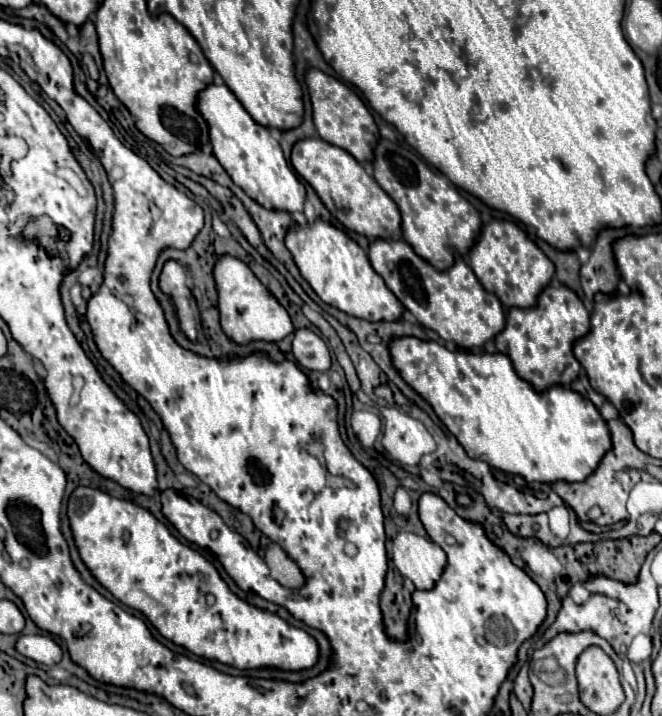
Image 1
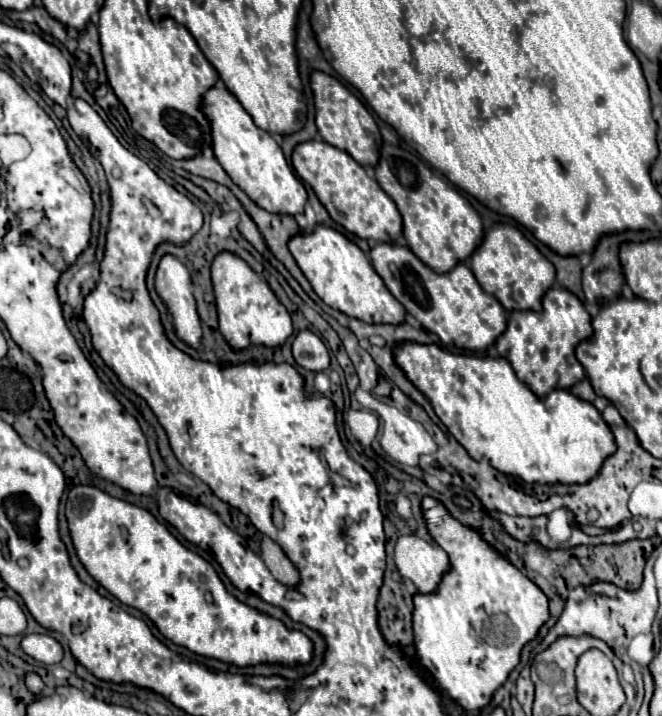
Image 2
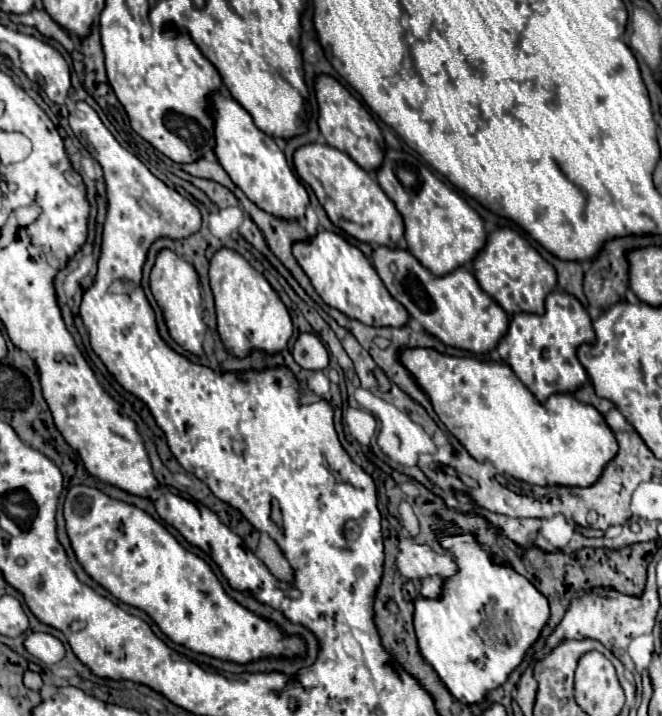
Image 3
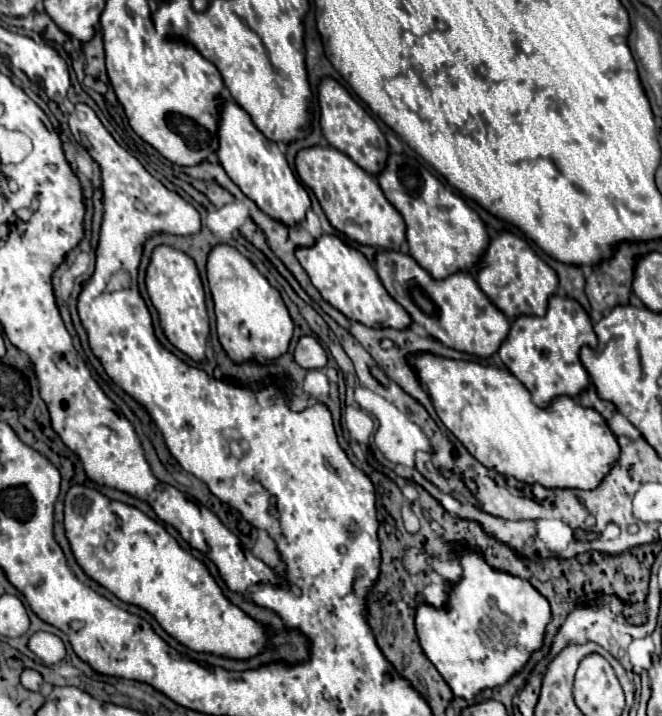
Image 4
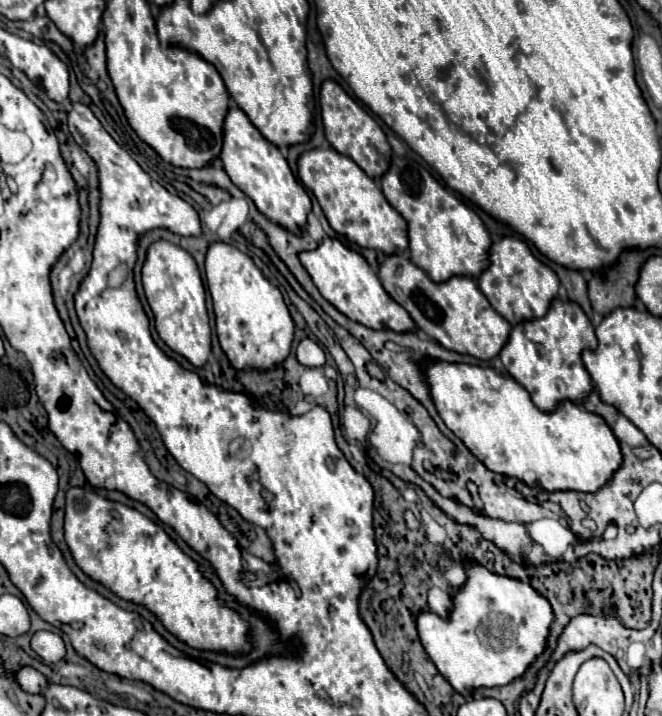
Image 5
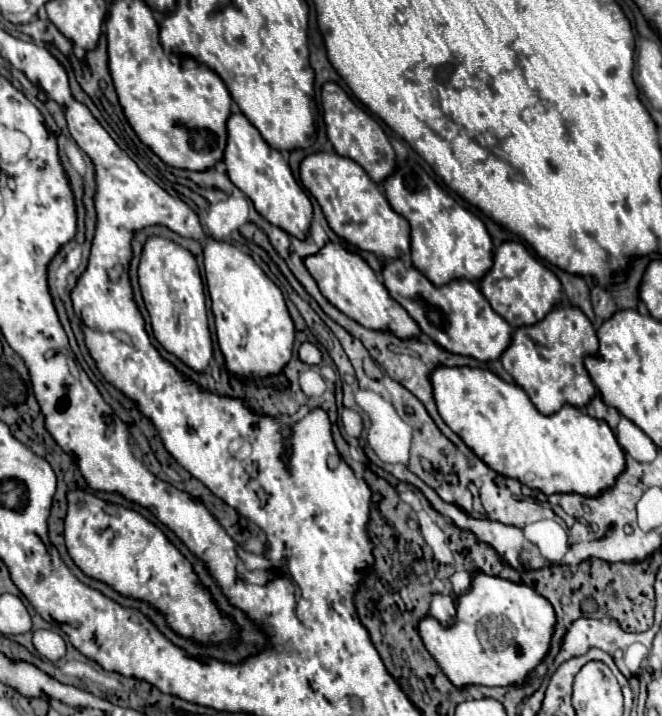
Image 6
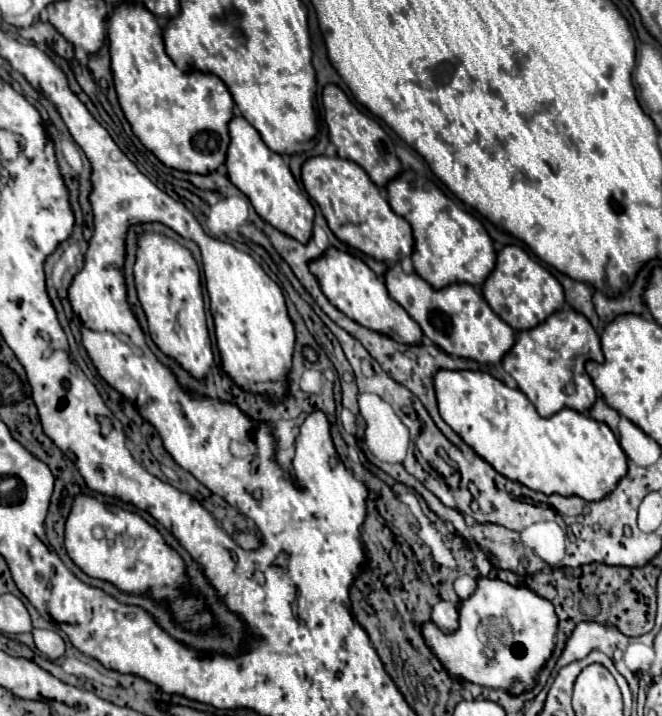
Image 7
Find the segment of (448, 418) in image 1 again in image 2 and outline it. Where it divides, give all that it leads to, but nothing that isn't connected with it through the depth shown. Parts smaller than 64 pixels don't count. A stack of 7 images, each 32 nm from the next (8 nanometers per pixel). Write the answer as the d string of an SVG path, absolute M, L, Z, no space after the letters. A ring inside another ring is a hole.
M404 340L404 344L396 344L396 364L400 364L404 376L408 376L408 380L430 400L440 422L466 448L470 458L486 460L504 474L538 484L584 484L596 476L606 456L616 450L610 426L594 404L580 400L566 388L552 390L546 396L536 396L522 380L518 380L510 362L502 356L452 354L438 344Z

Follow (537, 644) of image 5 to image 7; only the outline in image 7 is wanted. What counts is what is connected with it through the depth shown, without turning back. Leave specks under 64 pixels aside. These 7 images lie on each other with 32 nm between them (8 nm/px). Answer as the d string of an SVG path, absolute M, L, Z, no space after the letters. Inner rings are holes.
M478 578L474 594L462 600L458 606L458 628L454 632L442 632L430 620L422 624L422 636L426 640L426 646L440 660L452 680L468 680L483 687L504 688L520 694L534 686L536 672L550 658L554 650L556 628L558 618L554 606L546 598L536 596L536 592L524 586L512 586L496 578Z

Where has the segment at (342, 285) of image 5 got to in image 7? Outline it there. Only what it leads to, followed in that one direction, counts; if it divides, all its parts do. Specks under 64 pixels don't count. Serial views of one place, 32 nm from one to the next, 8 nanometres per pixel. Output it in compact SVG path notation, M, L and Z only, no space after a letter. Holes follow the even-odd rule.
M330 246L328 250L324 250L322 256L310 260L308 266L310 272L316 276L324 296L348 318L352 318L354 322L362 324L368 330L386 334L402 344L420 344L422 340L420 326L408 316L408 312L396 300L390 298L384 282L360 258Z

